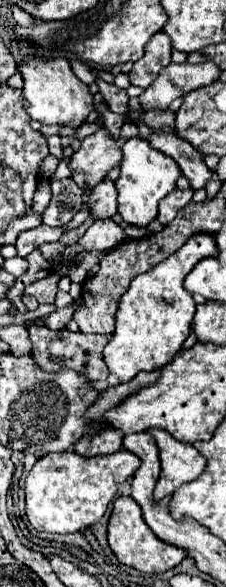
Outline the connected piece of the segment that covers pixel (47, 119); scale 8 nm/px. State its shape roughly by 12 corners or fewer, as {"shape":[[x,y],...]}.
{"shape":[[26,57],[26,113],[78,129],[94,95],[68,59]]}

